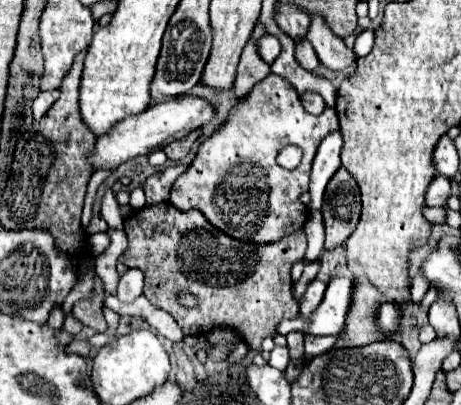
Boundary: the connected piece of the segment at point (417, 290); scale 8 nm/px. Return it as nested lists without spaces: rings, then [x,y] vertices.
[[[418,273],[414,279],[412,279],[412,301],[414,303],[420,303],[422,299],[424,299],[424,295],[426,295],[426,291],[428,291],[428,281],[426,281],[426,277],[422,275],[422,273]]]

